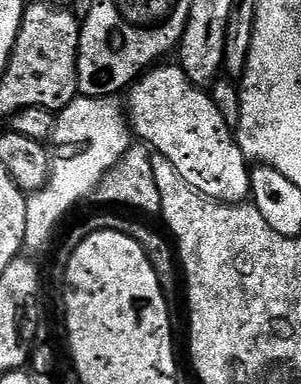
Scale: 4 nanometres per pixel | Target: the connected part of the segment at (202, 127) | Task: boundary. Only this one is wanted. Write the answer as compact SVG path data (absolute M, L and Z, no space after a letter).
M157 65L146 71L132 87L128 88L127 118L136 138L148 144L156 154L167 157L167 161L171 161L171 165L179 169L179 177L183 177L183 181L187 181L187 185L191 185L201 195L206 195L216 203L246 202L251 195L249 190L251 163L245 158L245 152L235 131L228 127L223 114L219 113L212 94L200 86L194 86L180 65L161 66L165 65Z

